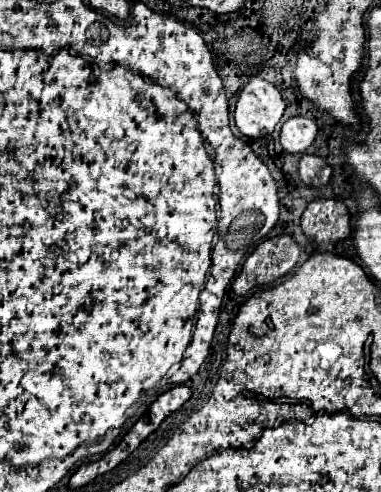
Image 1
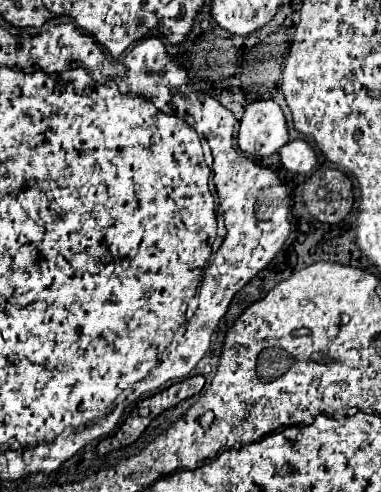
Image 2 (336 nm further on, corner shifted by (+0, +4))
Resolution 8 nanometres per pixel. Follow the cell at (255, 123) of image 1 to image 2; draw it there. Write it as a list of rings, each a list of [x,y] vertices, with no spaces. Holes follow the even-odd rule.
[[[256,100],[246,106],[238,130],[238,146],[250,156],[270,156],[288,142],[282,108],[272,100]]]

